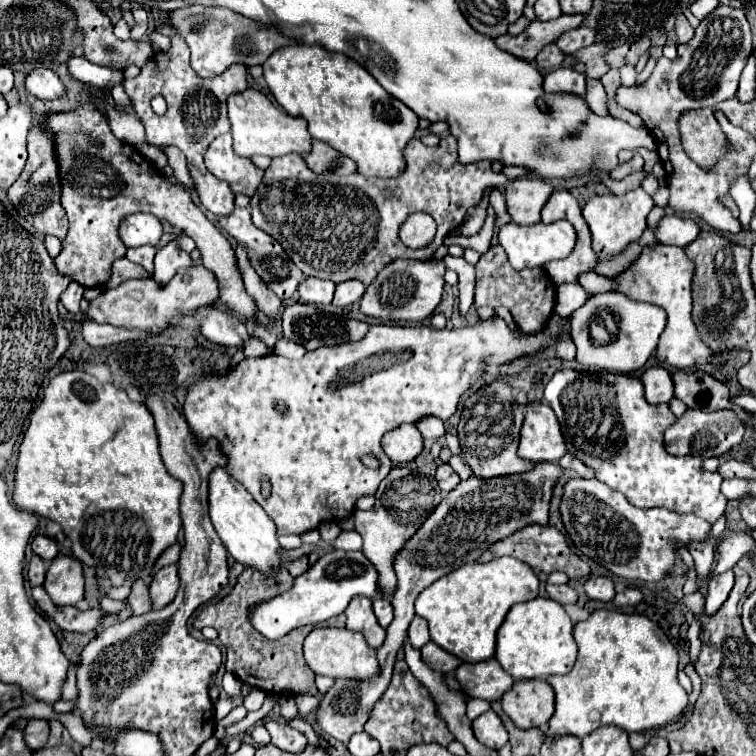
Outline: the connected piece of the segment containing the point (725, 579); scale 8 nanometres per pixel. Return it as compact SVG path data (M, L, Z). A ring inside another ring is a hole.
M724 571L724 573L714 575L710 579L708 597L706 597L706 615L708 617L712 617L722 607L722 603L728 599L732 587L734 587L734 573L732 571Z

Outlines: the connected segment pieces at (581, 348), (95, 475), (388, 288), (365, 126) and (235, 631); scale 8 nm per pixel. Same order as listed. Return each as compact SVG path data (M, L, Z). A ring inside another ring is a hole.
M598 293L588 297L588 301L578 307L570 315L570 337L576 345L576 361L582 365L596 365L600 369L616 371L616 373L632 373L644 367L648 357L656 351L658 347L658 337L666 327L666 313L662 307L652 305L652 303L642 303L626 297L624 293ZM598 309L608 309L618 317L618 337L612 343L606 345L596 345L590 339L590 329L588 323L590 319L598 313Z
M66 371L66 373L60 373L58 377L54 377L50 381L48 389L44 391L44 401L32 413L30 425L24 433L22 443L20 443L18 465L16 465L16 483L14 483L14 493L12 493L16 507L26 509L26 511L36 513L36 515L42 515L42 517L52 519L52 521L58 521L64 529L64 535L72 541L72 555L80 563L104 573L112 581L112 585L124 585L124 581L128 581L128 579L130 581L136 581L136 579L150 581L150 573L154 569L154 563L170 545L174 545L178 531L182 529L180 509L178 509L180 495L182 495L182 483L178 479L174 479L164 467L164 461L162 461L160 449L158 449L158 433L154 427L154 417L144 403L130 401L126 391L116 389L110 383L102 385L96 377L92 377L84 371Z
M396 259L378 273L372 285L366 287L360 311L372 319L384 319L394 323L422 323L434 313L436 305L442 299L444 271L446 271L444 263L436 259L432 261Z
M288 45L276 49L268 57L264 67L264 79L268 83L270 93L280 103L282 109L290 115L304 117L308 121L310 135L314 139L330 143L334 149L352 157L357 163L357 172L366 177L398 177L404 171L402 149L412 139L418 117L404 103L396 101L390 93L386 93L374 77L360 67L360 63L352 61L344 53L332 53L322 45Z
M286 567L280 569L280 573L272 581L264 581L264 577L260 577L260 573L256 573L254 569L244 569L244 573L238 577L238 583L232 589L232 593L214 605L208 605L196 617L194 627L196 629L214 627L218 631L218 639L220 639L222 647L226 649L226 671L236 675L248 687L258 687L266 693L276 693L276 695L312 693L316 697L322 697L314 685L314 673L312 673L312 669L308 669L304 655L302 655L302 643L304 643L306 635L314 627L320 627L320 625L298 627L298 629L292 629L282 639L270 641L270 639L262 637L248 619L248 611L252 611L258 603L264 603L264 601L270 601L270 599L282 595L292 585L294 585L294 579Z

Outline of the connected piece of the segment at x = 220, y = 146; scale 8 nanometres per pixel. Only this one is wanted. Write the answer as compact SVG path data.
M220 135L216 137L204 155L208 171L224 179L232 185L234 193L244 193L252 197L264 177L264 169L256 167L250 159L240 157L232 151L232 135Z

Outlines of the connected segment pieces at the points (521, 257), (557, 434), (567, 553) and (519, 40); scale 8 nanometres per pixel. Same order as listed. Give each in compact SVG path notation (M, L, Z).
M560 219L556 223L550 223L550 225L536 223L536 225L530 225L530 227L520 227L516 223L508 223L500 229L498 241L504 247L510 265L520 271L520 269L526 269L526 267L542 267L544 263L554 261L554 259L556 261L566 259L576 245L576 231L566 219Z
M536 401L526 407L524 425L520 431L518 455L532 463L550 461L556 463L566 453L564 437L552 407Z
M528 525L524 529L520 529L520 533L514 533L512 537L506 537L504 541L498 541L496 543L496 553L494 549L490 549L488 553L484 553L482 561L490 561L492 557L502 557L502 555L510 555L510 557L516 557L524 563L528 563L534 571L542 571L546 575L554 573L554 571L562 571L566 573L572 581L576 579L586 579L590 575L590 565L586 561L582 561L566 543L564 535L556 529L556 527L542 527L542 525Z
M560 15L558 19L552 19L552 21L532 21L532 25L528 25L520 35L512 37L512 35L498 35L494 41L500 49L520 57L520 59L528 59L532 61L538 51L556 41L564 31L572 29L572 27L578 27L582 23L584 15Z

